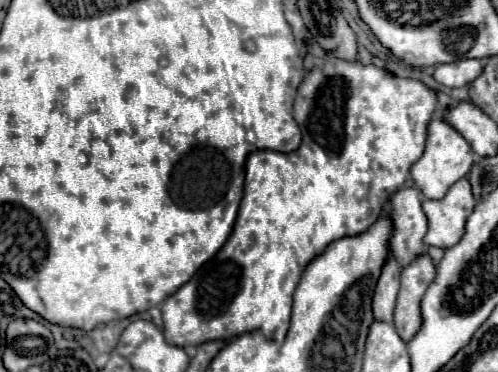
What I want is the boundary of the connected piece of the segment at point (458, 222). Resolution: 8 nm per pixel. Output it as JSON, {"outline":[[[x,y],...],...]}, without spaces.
{"outline":[[[465,178],[455,182],[441,200],[423,200],[423,212],[429,218],[429,230],[423,244],[443,250],[455,246],[465,232],[465,220],[475,204],[477,200]]]}

